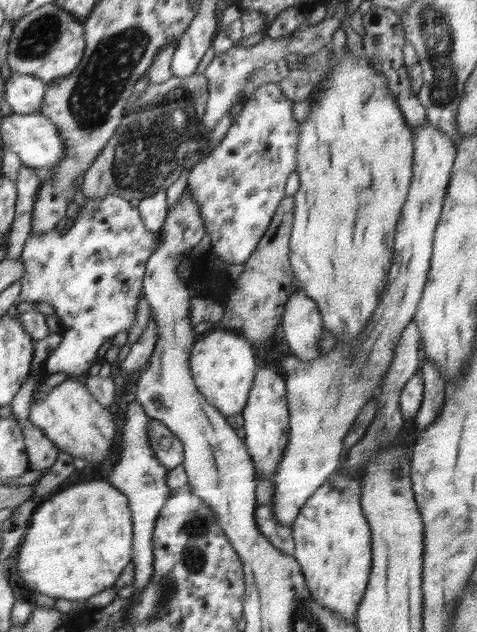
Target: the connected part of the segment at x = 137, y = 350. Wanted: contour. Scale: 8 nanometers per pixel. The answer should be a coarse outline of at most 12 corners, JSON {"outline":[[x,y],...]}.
{"outline":[[150,314],[146,330],[132,344],[122,370],[148,366],[158,339],[156,320]]}

